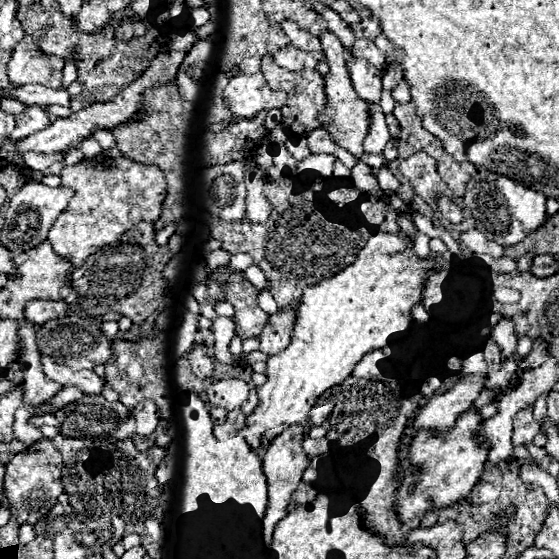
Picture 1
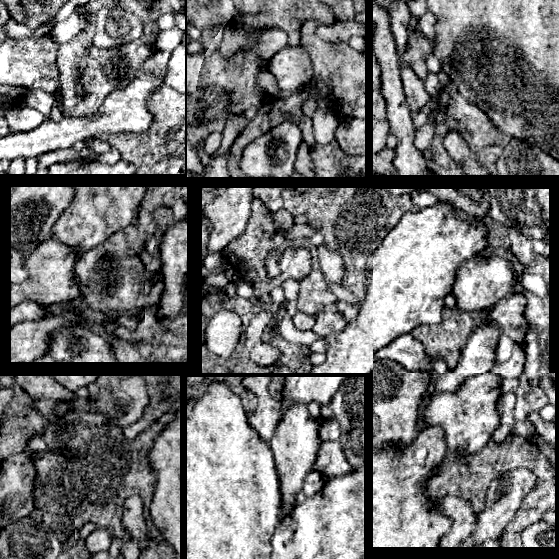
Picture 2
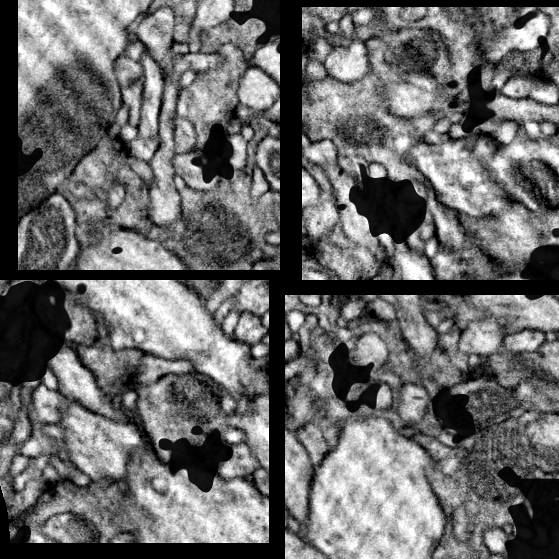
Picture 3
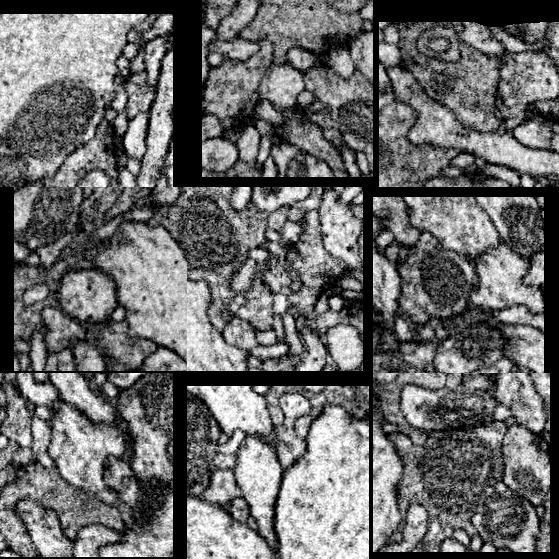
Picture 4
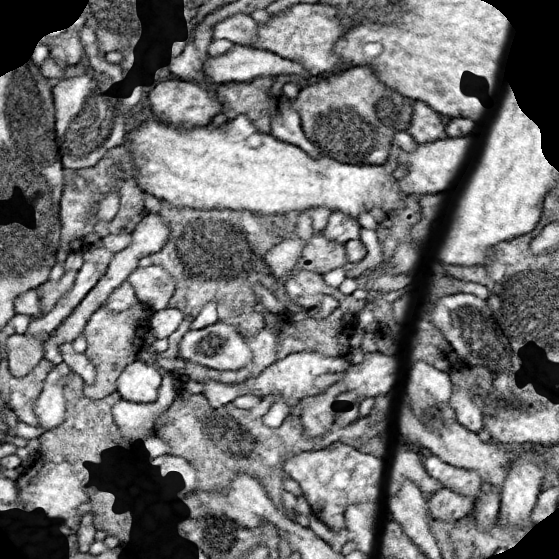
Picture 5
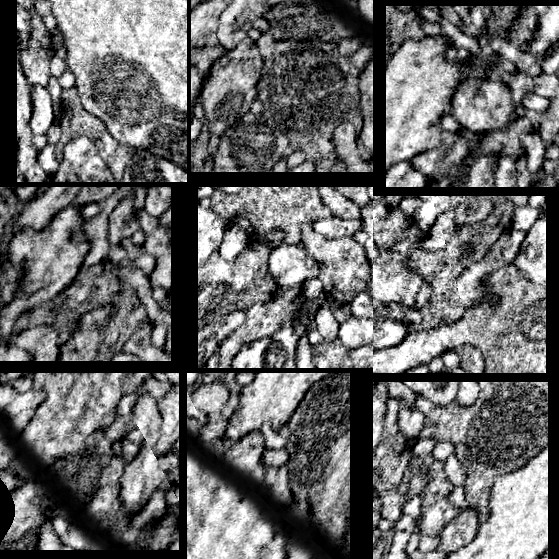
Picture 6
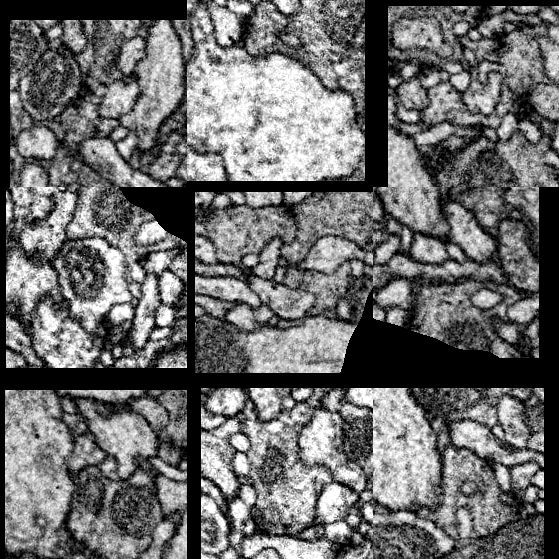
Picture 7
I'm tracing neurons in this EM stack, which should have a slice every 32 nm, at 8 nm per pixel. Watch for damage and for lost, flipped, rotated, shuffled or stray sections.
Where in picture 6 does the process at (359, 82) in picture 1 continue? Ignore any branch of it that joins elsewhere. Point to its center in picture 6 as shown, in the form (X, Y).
(35, 60)

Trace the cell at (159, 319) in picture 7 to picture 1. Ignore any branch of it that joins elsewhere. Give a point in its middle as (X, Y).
(28, 124)

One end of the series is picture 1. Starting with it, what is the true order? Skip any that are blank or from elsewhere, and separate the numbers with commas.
1, 6, 4, 2, 5, 3, 7

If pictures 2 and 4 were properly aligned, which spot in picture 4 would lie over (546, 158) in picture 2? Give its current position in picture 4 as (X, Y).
(32, 187)

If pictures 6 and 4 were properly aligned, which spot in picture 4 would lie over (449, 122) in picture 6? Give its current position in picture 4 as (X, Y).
(121, 309)

